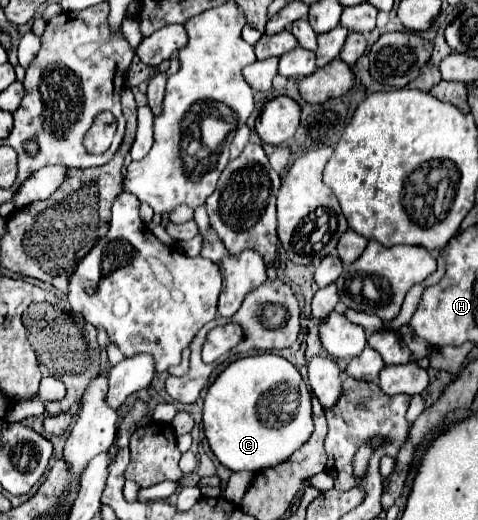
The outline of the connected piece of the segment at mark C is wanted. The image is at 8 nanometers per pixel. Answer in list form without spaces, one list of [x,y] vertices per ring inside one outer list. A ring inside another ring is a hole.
[[[275,354],[247,356],[229,364],[207,390],[203,430],[217,460],[229,470],[259,472],[285,462],[313,434],[311,392],[299,370]]]

